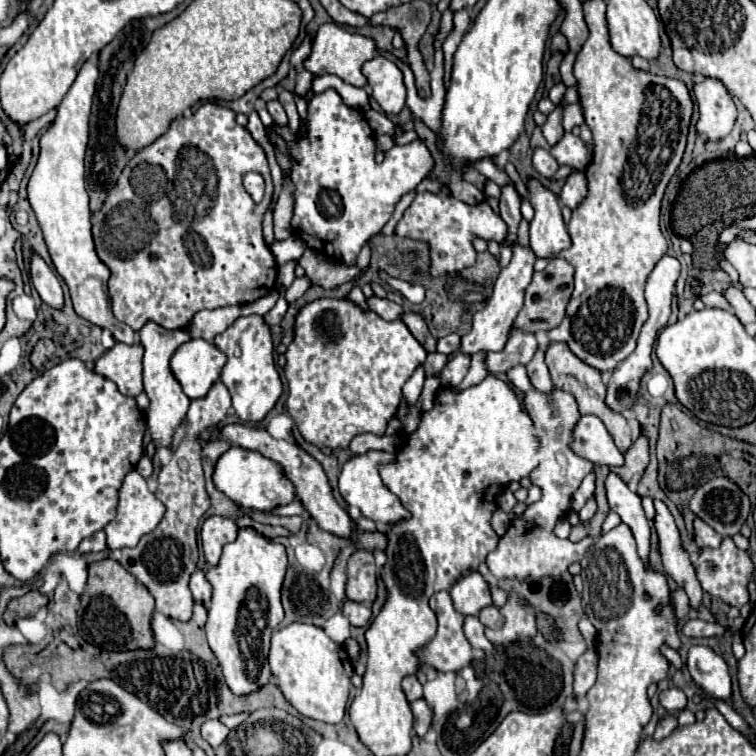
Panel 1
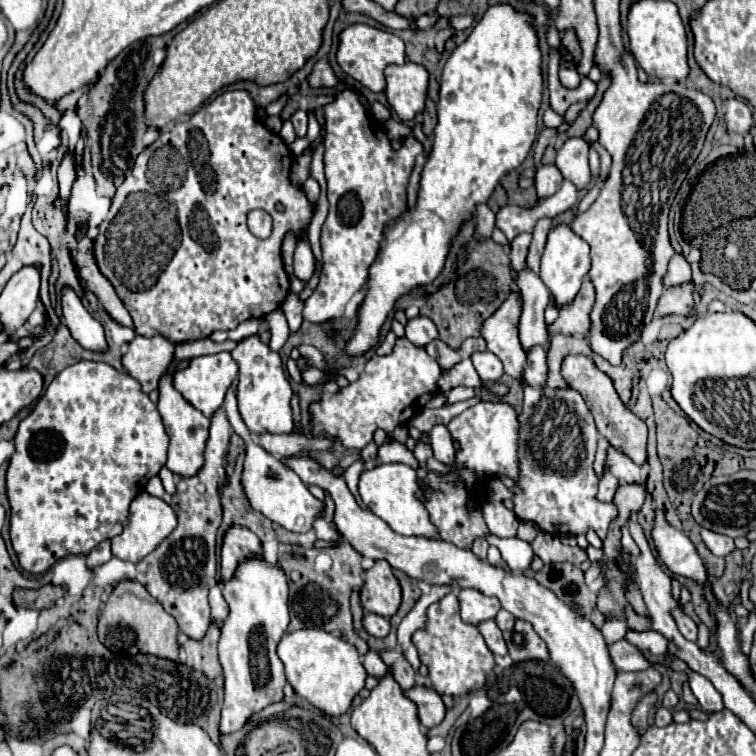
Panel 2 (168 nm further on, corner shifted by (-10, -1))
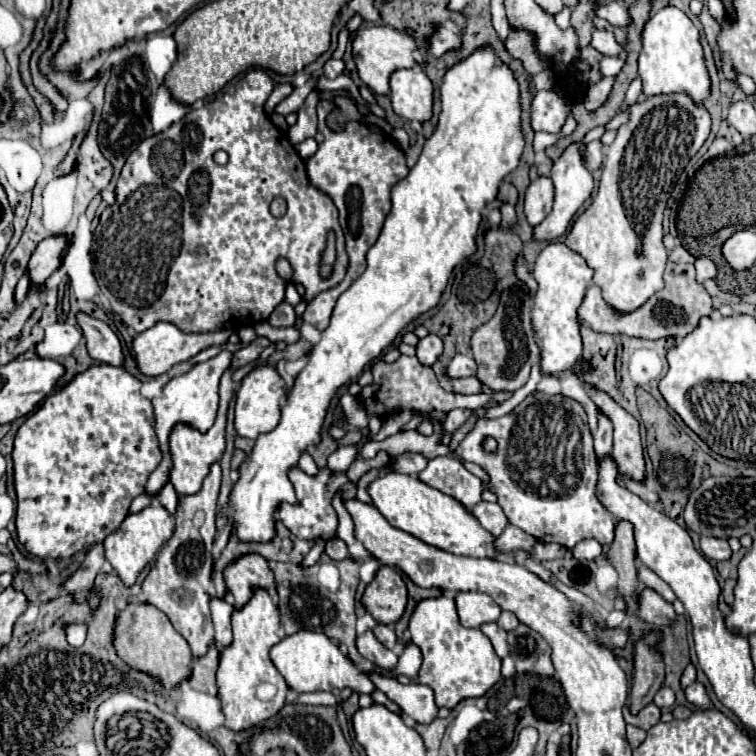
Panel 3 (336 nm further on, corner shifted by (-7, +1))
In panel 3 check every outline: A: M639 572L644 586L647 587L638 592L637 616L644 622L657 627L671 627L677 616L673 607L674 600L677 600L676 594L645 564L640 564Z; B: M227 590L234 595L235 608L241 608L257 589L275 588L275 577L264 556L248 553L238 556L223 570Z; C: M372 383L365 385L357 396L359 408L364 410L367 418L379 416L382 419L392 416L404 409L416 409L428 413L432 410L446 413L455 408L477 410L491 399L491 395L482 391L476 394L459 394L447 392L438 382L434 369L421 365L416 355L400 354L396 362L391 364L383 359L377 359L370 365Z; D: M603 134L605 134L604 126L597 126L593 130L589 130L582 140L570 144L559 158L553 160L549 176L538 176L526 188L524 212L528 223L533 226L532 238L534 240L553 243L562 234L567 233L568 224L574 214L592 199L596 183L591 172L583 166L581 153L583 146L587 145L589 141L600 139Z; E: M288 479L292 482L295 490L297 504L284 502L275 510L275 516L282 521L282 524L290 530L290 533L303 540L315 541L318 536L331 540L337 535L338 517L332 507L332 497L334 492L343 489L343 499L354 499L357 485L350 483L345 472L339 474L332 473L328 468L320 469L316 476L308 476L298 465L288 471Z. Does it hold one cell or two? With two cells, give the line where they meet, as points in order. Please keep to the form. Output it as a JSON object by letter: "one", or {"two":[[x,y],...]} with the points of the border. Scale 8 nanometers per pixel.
{"A":{"two":[[647,587],[650,587],[672,603]]},"B":"one","C":"one","D":{"two":[[549,176],[553,187],[552,206],[546,216],[533,226]]},"E":"one"}

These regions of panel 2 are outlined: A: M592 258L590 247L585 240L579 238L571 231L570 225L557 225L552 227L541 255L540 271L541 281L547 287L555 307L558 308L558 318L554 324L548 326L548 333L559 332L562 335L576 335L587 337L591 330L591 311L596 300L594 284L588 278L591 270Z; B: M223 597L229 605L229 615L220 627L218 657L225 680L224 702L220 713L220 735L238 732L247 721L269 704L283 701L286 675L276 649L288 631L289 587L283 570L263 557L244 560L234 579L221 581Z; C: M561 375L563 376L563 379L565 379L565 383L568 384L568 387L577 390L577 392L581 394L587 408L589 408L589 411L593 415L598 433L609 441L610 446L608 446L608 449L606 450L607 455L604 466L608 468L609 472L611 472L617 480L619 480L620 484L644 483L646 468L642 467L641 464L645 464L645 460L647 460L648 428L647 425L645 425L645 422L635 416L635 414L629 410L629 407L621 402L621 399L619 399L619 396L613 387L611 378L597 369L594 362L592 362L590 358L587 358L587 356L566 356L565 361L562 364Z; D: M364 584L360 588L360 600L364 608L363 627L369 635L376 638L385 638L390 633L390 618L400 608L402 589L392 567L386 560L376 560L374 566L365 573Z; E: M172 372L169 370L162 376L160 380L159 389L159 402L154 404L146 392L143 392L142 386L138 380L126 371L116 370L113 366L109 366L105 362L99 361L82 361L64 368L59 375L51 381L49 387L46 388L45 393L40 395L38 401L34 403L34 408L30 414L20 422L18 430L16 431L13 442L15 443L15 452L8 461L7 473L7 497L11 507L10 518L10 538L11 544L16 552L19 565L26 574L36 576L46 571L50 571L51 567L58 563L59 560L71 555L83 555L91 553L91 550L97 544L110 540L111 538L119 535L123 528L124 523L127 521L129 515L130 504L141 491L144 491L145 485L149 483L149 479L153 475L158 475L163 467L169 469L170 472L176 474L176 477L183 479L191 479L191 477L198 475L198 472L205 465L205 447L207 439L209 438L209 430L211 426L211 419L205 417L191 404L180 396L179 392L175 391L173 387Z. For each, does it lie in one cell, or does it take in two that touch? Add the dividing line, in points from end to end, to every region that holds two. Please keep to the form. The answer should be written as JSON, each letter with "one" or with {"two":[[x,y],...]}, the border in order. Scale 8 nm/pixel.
{"A":{"two":[[587,277],[582,281],[574,299],[558,309]]},"B":"one","C":{"two":[[610,446],[616,447],[640,466]]},"D":{"two":[[364,611],[382,615],[389,619]]},"E":{"two":[[158,403],[158,413],[169,441],[165,466]]}}

